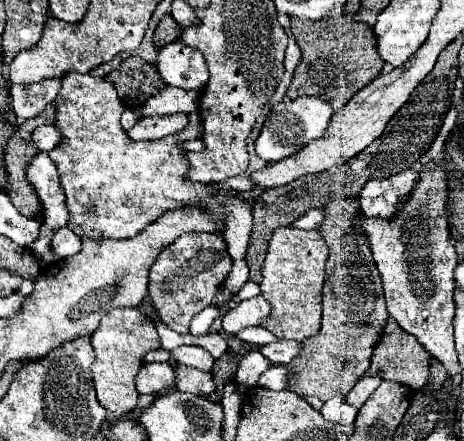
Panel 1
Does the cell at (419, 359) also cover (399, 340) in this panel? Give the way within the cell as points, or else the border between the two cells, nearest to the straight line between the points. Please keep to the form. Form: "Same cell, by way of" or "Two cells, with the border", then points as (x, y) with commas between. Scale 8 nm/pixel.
Same cell, by way of (403, 353)

